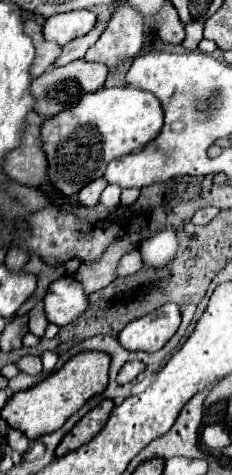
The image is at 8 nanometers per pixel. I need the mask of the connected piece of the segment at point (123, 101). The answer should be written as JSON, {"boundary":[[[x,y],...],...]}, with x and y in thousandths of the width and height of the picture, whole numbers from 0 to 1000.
{"boundary":[[[444,183],[418,196],[384,196],[341,221],[246,238],[177,267],[177,297],[211,339],[211,377],[289,415],[332,411],[375,385],[427,377],[478,339],[616,314],[694,272],[703,229],[659,196],[591,183]]]}

